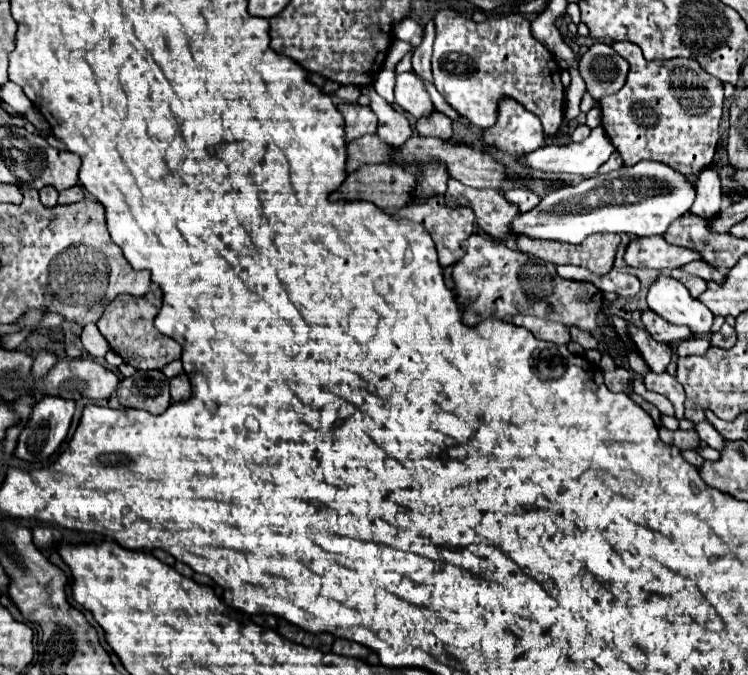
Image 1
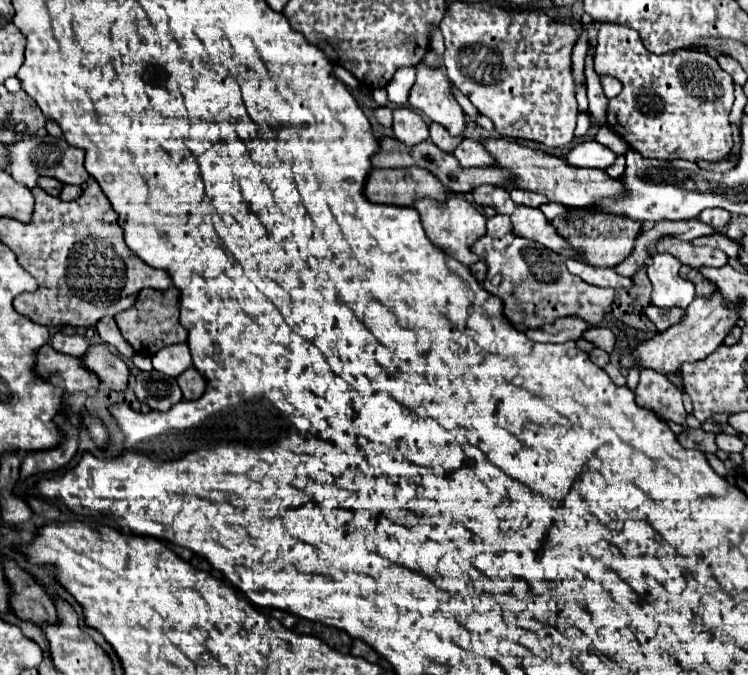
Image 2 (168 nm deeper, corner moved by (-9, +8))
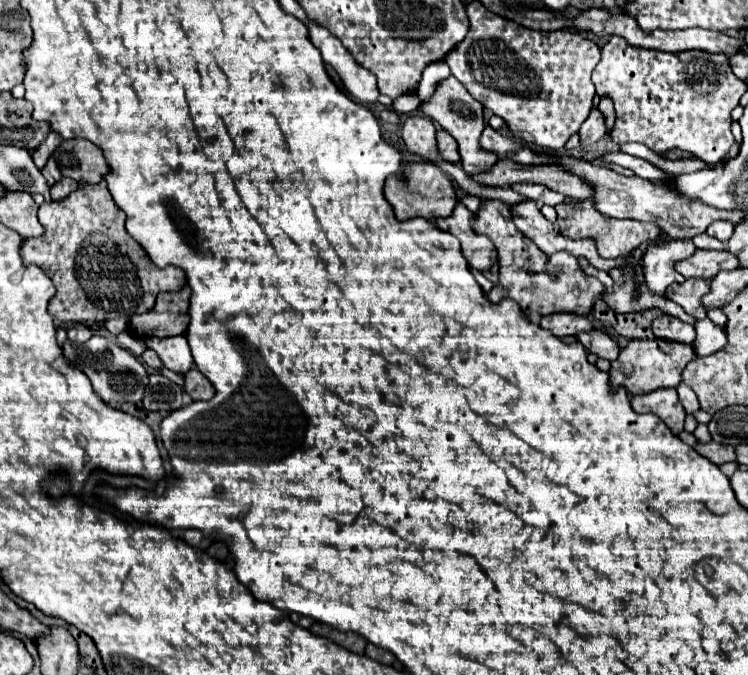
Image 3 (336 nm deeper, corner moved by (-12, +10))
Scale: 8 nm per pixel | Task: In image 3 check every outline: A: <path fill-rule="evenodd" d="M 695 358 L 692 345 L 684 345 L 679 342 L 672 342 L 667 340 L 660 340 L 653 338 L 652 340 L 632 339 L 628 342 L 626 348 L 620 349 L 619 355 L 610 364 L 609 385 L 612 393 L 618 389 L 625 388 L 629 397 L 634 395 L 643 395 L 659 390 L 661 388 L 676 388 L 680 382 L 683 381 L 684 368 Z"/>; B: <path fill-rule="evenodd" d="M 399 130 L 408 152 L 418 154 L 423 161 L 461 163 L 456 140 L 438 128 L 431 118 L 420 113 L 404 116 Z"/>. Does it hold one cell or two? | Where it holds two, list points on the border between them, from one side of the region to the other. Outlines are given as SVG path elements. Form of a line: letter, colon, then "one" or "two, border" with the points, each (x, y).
A: one
B: two, border (438, 128), (436, 131), (437, 149), (446, 160)

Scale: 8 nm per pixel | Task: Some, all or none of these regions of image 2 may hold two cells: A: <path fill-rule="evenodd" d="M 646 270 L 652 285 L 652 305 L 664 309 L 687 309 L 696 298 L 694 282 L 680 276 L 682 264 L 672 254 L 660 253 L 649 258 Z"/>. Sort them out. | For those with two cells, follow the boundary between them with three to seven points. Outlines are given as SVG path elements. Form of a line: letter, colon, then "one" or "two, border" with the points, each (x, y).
A: one

